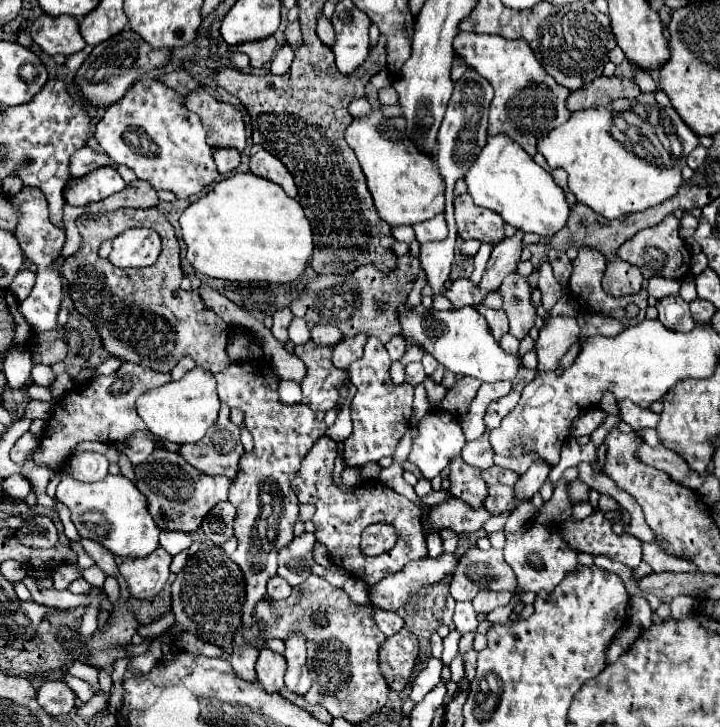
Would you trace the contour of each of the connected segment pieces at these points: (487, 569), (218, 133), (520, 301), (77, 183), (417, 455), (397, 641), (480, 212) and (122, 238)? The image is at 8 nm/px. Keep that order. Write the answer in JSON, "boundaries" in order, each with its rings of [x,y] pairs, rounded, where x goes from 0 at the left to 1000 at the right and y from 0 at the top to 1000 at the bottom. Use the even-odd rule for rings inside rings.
{"boundaries":[[[[656,755],[639,766],[625,799],[625,818],[633,827],[656,827],[667,810],[717,813],[717,791],[692,755]]],[[[282,121],[264,128],[256,139],[256,147],[278,158],[281,172],[286,175],[286,197],[292,202],[325,202],[339,208],[342,202],[342,175],[336,155],[319,144],[300,139]]],[[[719,373],[708,376],[700,384],[700,392],[694,392],[694,400],[689,403],[694,403],[700,414],[700,428],[708,442],[708,461],[714,461],[717,466],[725,466],[744,439],[742,420],[736,420],[739,398],[736,398],[733,381],[719,378]]],[[[139,230],[111,246],[100,246],[92,254],[89,274],[94,282],[111,285],[111,282],[142,276],[142,274],[169,263],[172,257],[175,257],[175,252],[158,230]]],[[[597,565],[578,585],[581,598],[572,609],[567,634],[575,637],[592,659],[603,659],[631,626],[639,626],[647,601],[631,568]]],[[[558,865],[536,876],[536,882],[528,887],[525,915],[542,948],[558,950],[564,945],[578,904],[581,904],[581,882],[569,868]]],[[[650,265],[631,274],[636,323],[642,329],[667,329],[692,334],[700,329],[700,304],[683,287],[664,285]]],[[[175,315],[156,331],[153,359],[161,367],[203,367],[211,365],[222,351],[222,323],[214,315]]]]}

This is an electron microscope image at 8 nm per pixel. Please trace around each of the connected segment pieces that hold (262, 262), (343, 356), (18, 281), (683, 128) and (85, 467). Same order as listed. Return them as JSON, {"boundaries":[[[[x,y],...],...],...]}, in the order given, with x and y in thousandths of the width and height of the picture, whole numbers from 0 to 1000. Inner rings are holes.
{"boundaries":[[[[325,235],[314,246],[303,249],[286,268],[258,285],[250,296],[250,312],[258,334],[258,356],[269,373],[317,387],[408,387],[422,376],[436,343],[433,315],[417,279],[400,271],[389,254],[367,243],[356,243],[347,235]]],[[[497,461],[489,466],[475,466],[469,475],[464,475],[461,497],[469,508],[483,508],[489,497],[497,497],[503,491],[503,480],[508,475],[508,464]]],[[[31,370],[31,373],[19,381],[19,387],[17,387],[17,392],[14,392],[11,398],[31,414],[31,411],[39,409],[39,403],[44,400],[44,392],[47,392],[47,376],[39,373],[39,370]]],[[[919,147],[919,158],[925,158],[925,161],[933,164],[933,172],[939,175],[939,186],[942,186],[944,194],[947,194],[947,216],[953,219],[956,210],[958,210],[964,202],[972,199],[972,188],[944,164],[944,158],[942,158],[933,147],[928,147],[928,150]]],[[[108,623],[97,629],[100,656],[108,662],[139,662],[150,653],[150,631],[139,623]]]]}

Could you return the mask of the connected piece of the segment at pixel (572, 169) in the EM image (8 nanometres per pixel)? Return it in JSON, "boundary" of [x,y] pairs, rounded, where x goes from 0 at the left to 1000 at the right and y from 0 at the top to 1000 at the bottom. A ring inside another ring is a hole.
{"boundary":[[[811,150],[811,153],[800,153],[794,155],[794,161],[767,177],[761,183],[761,188],[756,188],[753,194],[747,194],[747,210],[753,210],[761,221],[764,230],[783,230],[789,235],[789,257],[792,263],[800,268],[800,274],[817,285],[822,285],[828,293],[839,296],[842,301],[858,301],[864,296],[881,293],[881,290],[894,290],[906,282],[914,282],[931,271],[936,271],[942,265],[942,257],[947,252],[947,232],[942,230],[911,230],[906,224],[900,224],[897,219],[886,216],[881,208],[869,208],[864,197],[858,197],[850,186],[847,177],[853,172],[853,150]]]}

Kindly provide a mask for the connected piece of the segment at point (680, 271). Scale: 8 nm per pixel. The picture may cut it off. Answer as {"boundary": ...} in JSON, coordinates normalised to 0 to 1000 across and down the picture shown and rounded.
{"boundary":[[[928,296],[917,309],[900,312],[889,320],[883,320],[878,329],[872,329],[856,348],[861,356],[883,365],[886,370],[892,370],[894,387],[900,387],[903,381],[928,381],[928,384],[950,384],[953,376],[958,373],[958,345],[953,340],[953,334],[947,331],[947,326],[942,323],[942,312],[944,304],[936,296]]]}

